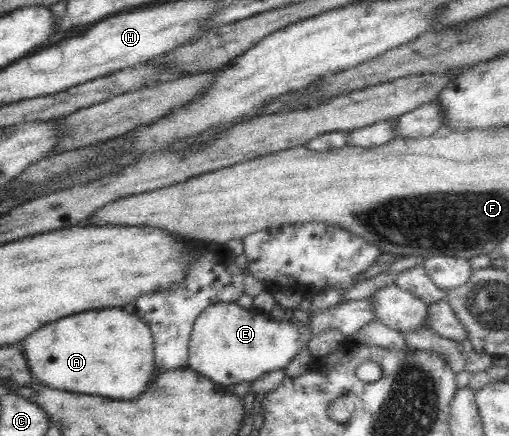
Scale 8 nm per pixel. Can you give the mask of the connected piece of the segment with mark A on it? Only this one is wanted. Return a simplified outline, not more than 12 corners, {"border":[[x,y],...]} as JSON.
{"border":[[121,307],[64,316],[18,346],[35,382],[132,400],[159,372]]}

